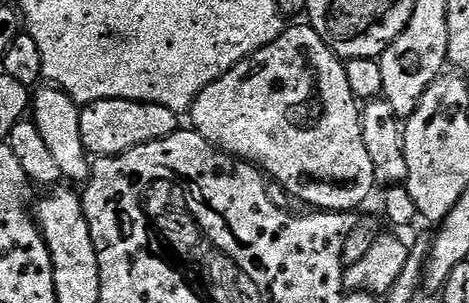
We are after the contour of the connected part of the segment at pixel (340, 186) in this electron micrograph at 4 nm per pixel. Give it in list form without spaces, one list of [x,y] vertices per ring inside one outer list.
[[[289,24],[284,32],[278,35],[270,44],[264,45],[258,51],[254,51],[246,59],[242,59],[226,75],[219,77],[210,87],[206,87],[194,99],[190,110],[191,128],[202,134],[210,144],[217,149],[223,149],[225,153],[241,160],[247,161],[263,171],[271,180],[279,181],[280,185],[297,202],[305,201],[305,206],[316,211],[329,213],[346,213],[359,210],[359,205],[372,193],[372,188],[377,188],[378,182],[374,175],[374,163],[370,163],[370,155],[366,152],[366,143],[362,143],[362,127],[360,126],[360,110],[358,98],[350,91],[350,82],[346,80],[345,62],[337,57],[336,52],[326,44],[322,35],[312,29],[311,24]]]

